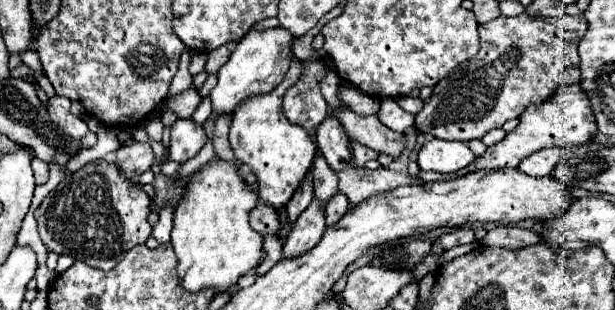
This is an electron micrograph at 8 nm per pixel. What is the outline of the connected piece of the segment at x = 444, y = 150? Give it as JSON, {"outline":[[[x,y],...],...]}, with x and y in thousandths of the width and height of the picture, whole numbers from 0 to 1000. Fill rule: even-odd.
{"outline":[[[699,448],[680,487],[683,552],[712,552],[712,558],[741,558],[764,532],[774,500],[751,455],[722,455]]]}

